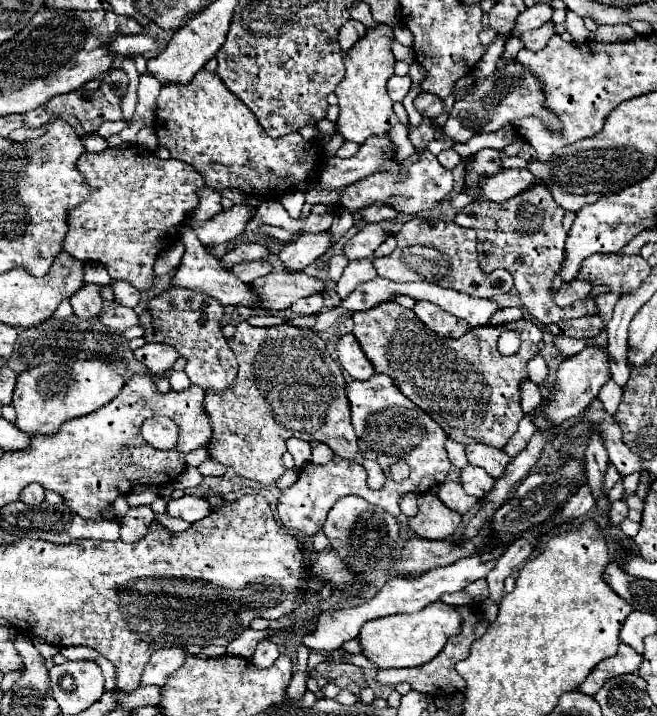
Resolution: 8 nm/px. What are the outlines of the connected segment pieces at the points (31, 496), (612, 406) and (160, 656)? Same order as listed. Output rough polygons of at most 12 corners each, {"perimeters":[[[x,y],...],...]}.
{"perimeters":[[[32,483],[22,489],[20,499],[26,505],[44,501],[42,485]],[[610,378],[598,397],[615,419],[623,389]],[[170,647],[152,653],[142,685],[164,681],[186,661],[186,649]]]}

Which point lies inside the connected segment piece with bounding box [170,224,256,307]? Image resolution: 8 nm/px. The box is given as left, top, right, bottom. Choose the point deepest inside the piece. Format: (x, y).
(200, 271)

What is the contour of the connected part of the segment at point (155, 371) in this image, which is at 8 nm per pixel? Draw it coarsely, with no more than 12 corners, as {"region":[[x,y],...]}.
{"region":[[146,343],[134,351],[152,375],[172,369],[180,357],[164,343]]}

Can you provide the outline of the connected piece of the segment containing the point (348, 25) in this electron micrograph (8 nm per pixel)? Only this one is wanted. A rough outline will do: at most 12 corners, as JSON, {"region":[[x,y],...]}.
{"region":[[348,19],[338,41],[344,51],[348,51],[362,35],[366,27]]}

